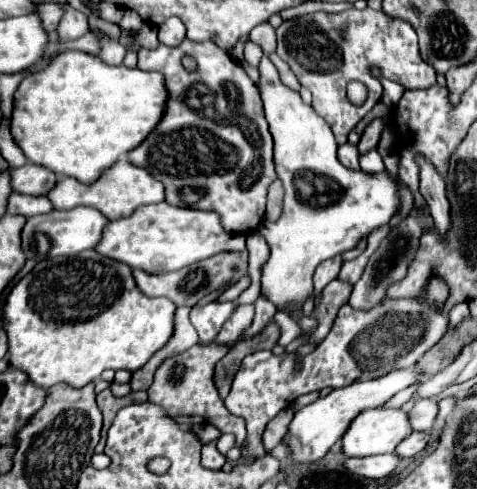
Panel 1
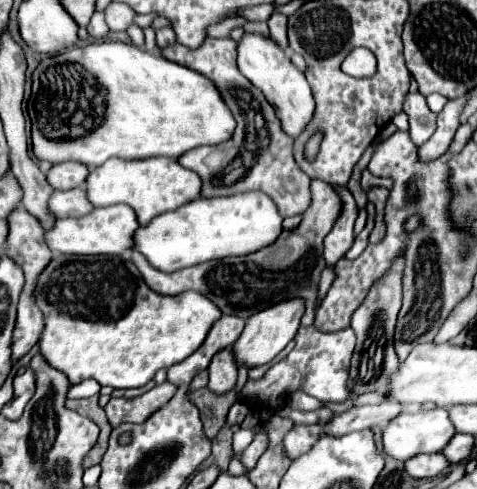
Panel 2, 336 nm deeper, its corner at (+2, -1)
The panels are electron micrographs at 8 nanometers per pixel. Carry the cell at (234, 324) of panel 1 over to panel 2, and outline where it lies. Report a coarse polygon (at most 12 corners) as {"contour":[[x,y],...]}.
{"contour":[[231,350],[217,352],[209,364],[209,390],[229,394],[237,384]]}

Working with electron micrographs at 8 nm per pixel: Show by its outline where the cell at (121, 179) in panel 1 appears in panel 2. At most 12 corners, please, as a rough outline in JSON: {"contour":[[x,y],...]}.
{"contour":[[111,158],[85,184],[93,206],[127,204],[141,226],[199,198],[179,160]]}

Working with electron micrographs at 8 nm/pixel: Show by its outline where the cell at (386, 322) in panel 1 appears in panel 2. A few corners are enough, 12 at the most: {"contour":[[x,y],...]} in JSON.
{"contour":[[299,328],[295,346],[245,396],[279,410],[303,388],[321,402],[349,398],[351,328]]}

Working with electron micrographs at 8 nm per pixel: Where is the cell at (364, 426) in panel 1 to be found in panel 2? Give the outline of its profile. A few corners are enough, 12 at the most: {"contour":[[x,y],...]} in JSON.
{"contour":[[445,408],[399,414],[383,452],[403,462],[441,452],[457,430]]}

